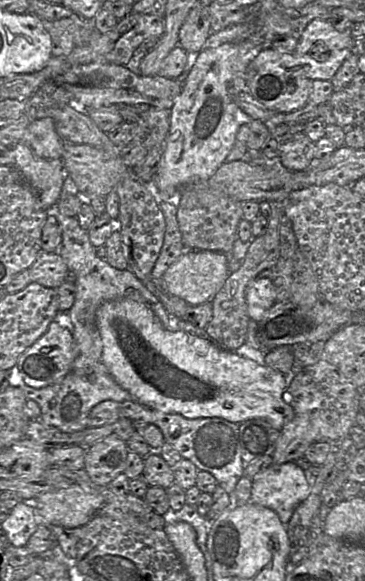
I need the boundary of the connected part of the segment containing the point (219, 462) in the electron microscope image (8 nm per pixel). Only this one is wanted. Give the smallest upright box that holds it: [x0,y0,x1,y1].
[133,407,245,501]

